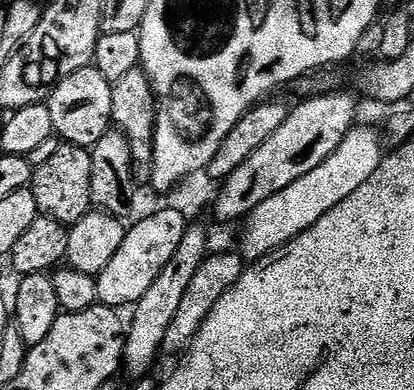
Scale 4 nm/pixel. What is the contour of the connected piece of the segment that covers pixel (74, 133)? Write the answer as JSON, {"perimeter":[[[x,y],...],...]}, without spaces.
{"perimeter":[[[93,66],[69,74],[53,89],[46,101],[49,114],[53,114],[55,136],[68,144],[90,149],[112,127],[113,110],[112,81],[104,78]]]}

